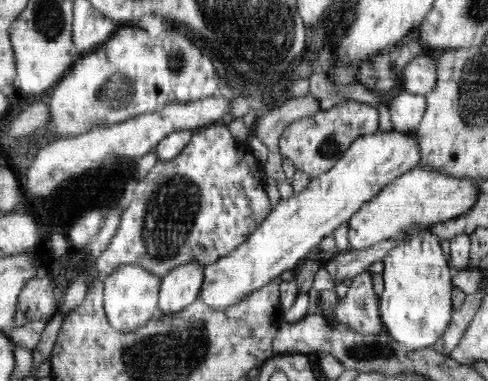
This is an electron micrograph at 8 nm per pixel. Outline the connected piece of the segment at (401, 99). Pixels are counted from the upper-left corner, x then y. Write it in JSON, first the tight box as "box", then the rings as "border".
{"box":[389,91,427,135],"border":[[[405,91],[399,93],[389,106],[393,127],[403,135],[416,129],[426,110],[427,101],[425,96],[409,94]]]}

